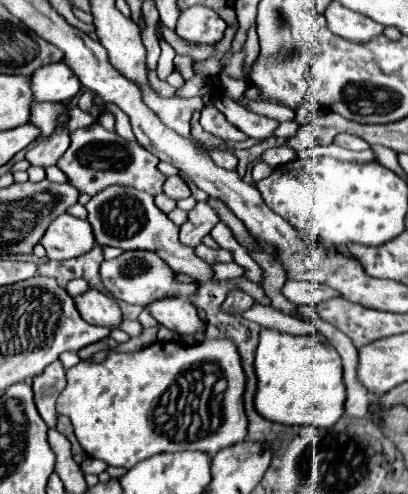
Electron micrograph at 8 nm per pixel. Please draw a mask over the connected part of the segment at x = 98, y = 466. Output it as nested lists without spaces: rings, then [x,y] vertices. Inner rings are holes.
[[[92,457],[84,459],[84,463],[82,463],[82,471],[84,471],[84,473],[102,473],[102,471],[106,471],[106,467],[108,467],[108,465],[104,465],[104,461],[92,459]]]

